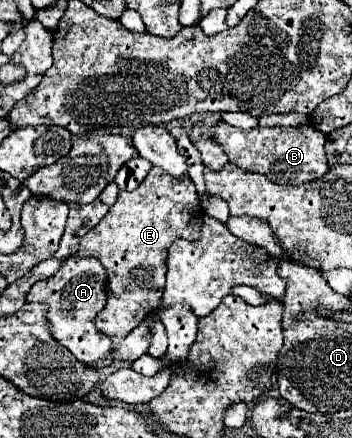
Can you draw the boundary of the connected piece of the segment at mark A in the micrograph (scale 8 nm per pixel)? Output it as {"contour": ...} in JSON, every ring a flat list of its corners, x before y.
{"contour":[[69,257,63,261,61,269,43,281,37,281,33,289,29,291,27,301,41,301,49,305,49,329,51,335,67,347,77,361,85,365,97,365,103,361,111,349,109,337,105,337,101,331,95,327,95,317,97,313,105,307,107,299,107,271,101,265,99,259,93,257]]}

